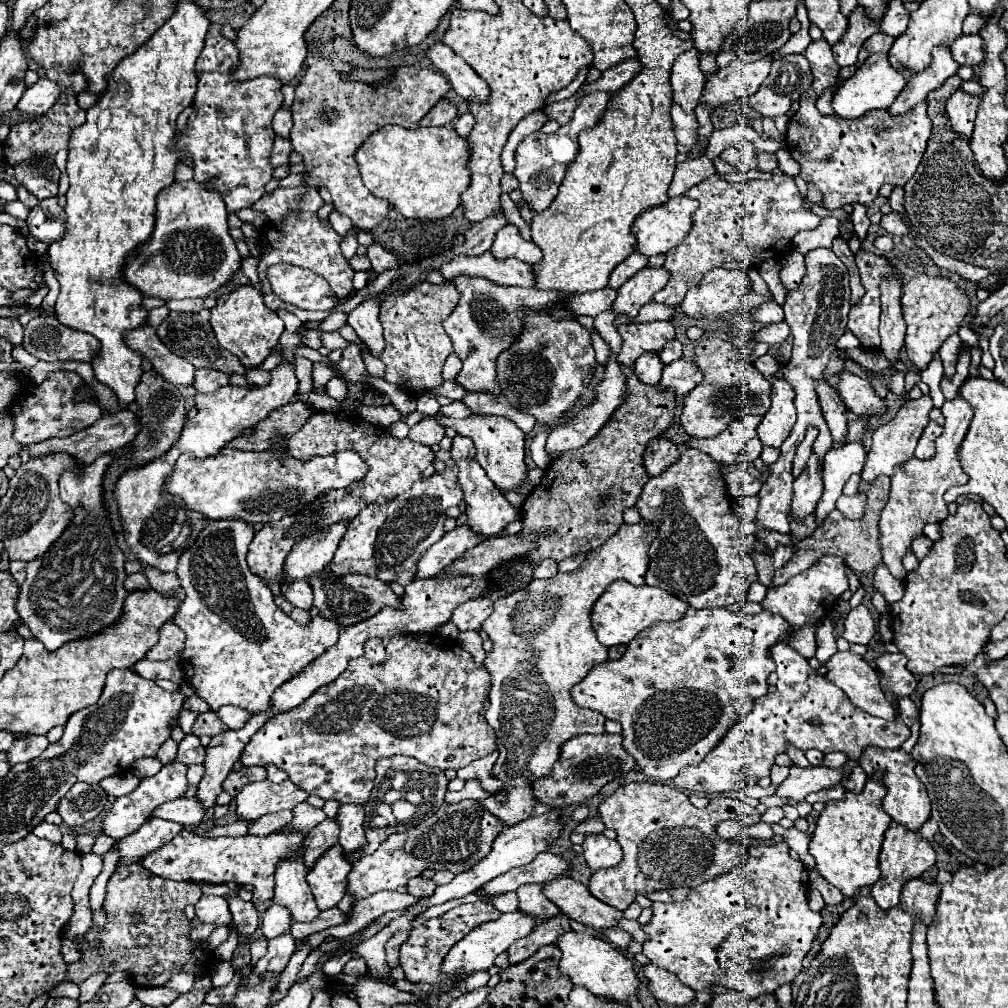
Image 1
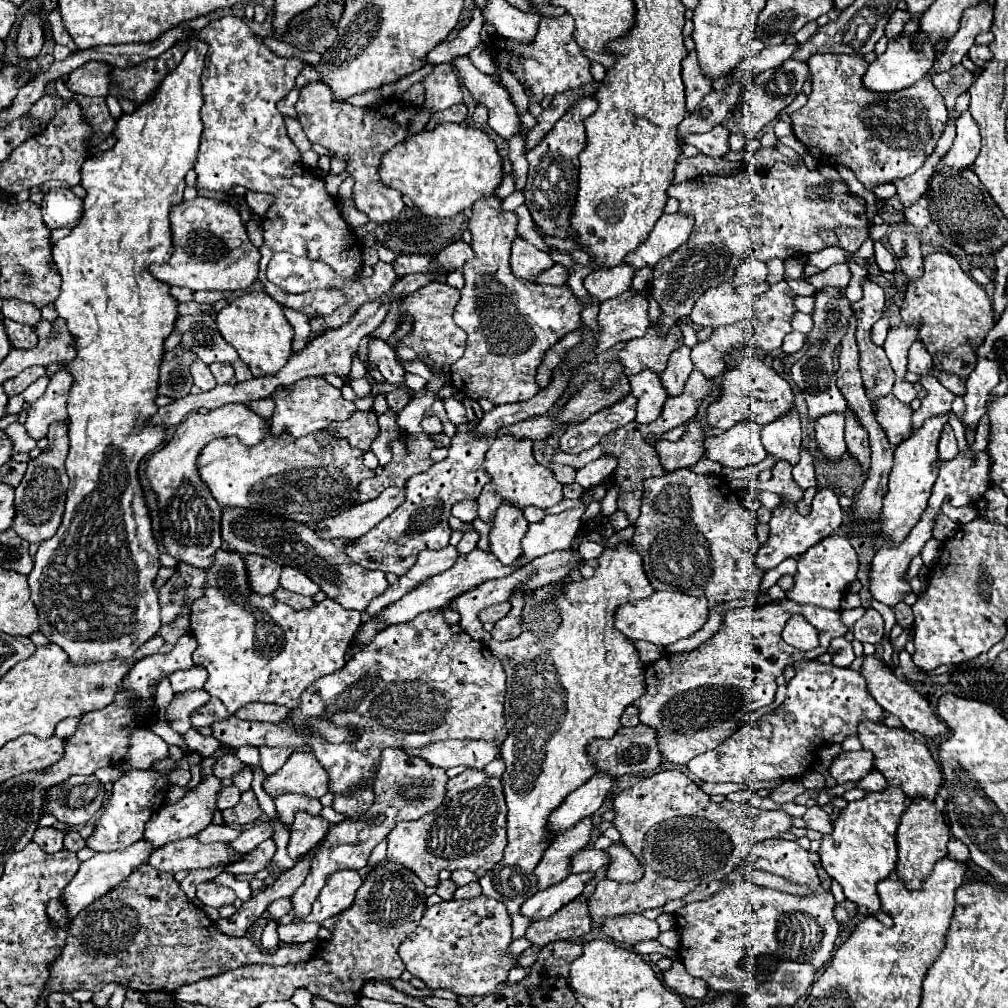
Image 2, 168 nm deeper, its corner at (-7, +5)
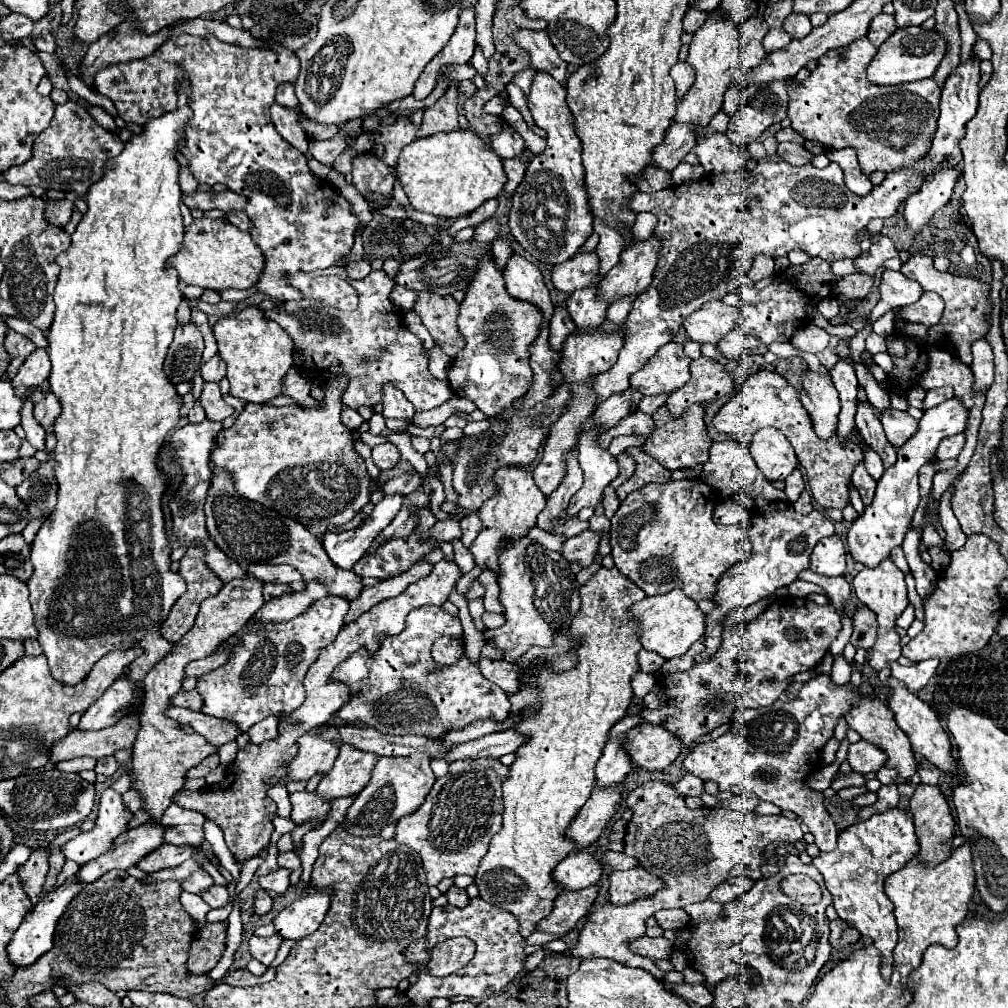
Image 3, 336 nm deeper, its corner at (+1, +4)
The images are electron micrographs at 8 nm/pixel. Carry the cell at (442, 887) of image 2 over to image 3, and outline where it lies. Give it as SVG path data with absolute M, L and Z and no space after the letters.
M449 887L449 891L445 893L445 897L447 897L447 901L449 901L449 905L455 905L455 907L465 907L467 903L469 903L469 897L467 897L467 893L463 891L463 889L459 889L459 887Z

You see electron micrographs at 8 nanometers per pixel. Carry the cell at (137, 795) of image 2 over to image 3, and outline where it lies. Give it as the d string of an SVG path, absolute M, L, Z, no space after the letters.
M107 787L99 799L99 815L97 815L95 827L71 839L63 847L65 857L81 865L111 851L113 847L111 841L129 829L131 817L133 813L127 809L123 795Z

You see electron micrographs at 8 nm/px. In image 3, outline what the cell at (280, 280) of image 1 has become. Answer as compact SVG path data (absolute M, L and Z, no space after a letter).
M340 266L309 273L311 280L321 275L334 275L349 281L357 291L359 305L357 311L351 313L331 311L331 307L307 297L301 301L287 301L271 311L265 311L267 317L277 321L291 335L295 347L303 351L305 375L319 381L327 381L339 373L349 375L351 383L343 393L343 403L353 409L357 409L359 405L373 407L375 403L379 403L381 385L385 381L393 381L417 411L433 409L453 397L449 383L439 381L429 373L427 355L423 353L421 341L413 333L409 333L403 323L403 313L389 301L389 291L393 289L395 281L383 269L371 271L365 279L359 280L349 279L345 267Z

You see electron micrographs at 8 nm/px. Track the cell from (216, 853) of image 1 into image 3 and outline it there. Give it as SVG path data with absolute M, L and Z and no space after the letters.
M163 843L163 847L157 847L155 851L151 851L147 857L143 857L137 867L141 871L147 873L155 873L161 869L169 869L169 867L177 867L183 861L191 859L199 849L189 847L189 845L167 845Z

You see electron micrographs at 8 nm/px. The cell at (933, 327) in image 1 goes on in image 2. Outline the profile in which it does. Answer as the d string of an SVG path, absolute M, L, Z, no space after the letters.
M933 252L923 256L923 276L909 282L901 306L905 322L923 320L919 340L933 356L937 370L959 374L967 378L975 368L975 350L983 344L987 332L993 328L993 310L983 286L959 268L959 262L947 252Z

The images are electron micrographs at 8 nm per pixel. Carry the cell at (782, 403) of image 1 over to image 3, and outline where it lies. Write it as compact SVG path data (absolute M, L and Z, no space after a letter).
M773 427L761 429L753 435L751 455L769 481L785 479L797 467L797 457L789 439Z

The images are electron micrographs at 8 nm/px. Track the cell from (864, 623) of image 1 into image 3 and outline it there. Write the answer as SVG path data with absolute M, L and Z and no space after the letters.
M859 607L853 613L853 635L851 635L851 645L871 649L877 639L877 629L879 623L875 621L875 613L867 607Z

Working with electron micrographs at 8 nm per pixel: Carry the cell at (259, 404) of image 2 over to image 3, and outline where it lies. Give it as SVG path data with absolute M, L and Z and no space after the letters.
M203 383L203 391L201 391L201 397L199 397L205 413L209 419L215 419L215 421L223 421L227 417L231 417L235 413L233 407L229 407L223 397L221 397L221 391L219 391L219 385L215 383Z

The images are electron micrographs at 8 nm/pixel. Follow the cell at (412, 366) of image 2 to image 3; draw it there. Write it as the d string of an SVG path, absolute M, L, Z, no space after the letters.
M345 375L325 383L325 405L321 409L301 407L269 407L247 403L237 421L229 429L217 435L217 445L211 451L211 463L225 469L233 477L235 491L255 503L275 509L283 517L291 517L307 527L313 525L343 525L355 517L355 513L369 501L369 475L363 457L353 449L349 429L341 423L339 413L343 409L343 393L349 385Z

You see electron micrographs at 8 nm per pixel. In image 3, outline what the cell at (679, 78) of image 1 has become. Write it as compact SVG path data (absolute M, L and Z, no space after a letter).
M679 61L679 63L675 63L671 67L671 77L673 77L675 85L677 85L677 99L683 99L683 95L689 91L689 87L695 81L693 67L689 63L685 63L685 61Z

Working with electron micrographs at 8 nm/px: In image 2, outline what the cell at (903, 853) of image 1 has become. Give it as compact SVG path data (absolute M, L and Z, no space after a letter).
M917 798L903 814L899 830L897 830L897 844L899 844L899 862L895 874L911 888L919 888L925 876L931 874L937 860L947 856L947 842L951 838L951 830L945 822L945 814L935 808L935 802L927 798Z

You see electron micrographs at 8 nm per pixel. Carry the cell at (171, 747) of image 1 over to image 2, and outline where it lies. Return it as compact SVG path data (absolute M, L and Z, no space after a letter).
M201 688L201 690L189 690L183 694L177 694L169 708L167 708L167 720L171 724L171 728L179 734L185 734L191 728L191 720L189 714L197 708L201 708L205 702L209 700L209 694Z

